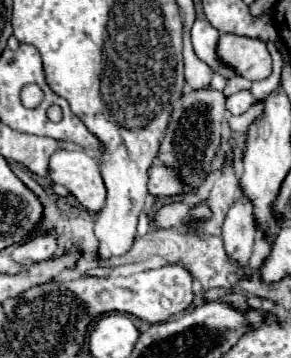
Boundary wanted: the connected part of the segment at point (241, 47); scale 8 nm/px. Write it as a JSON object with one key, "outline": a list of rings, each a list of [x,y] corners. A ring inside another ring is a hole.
{"outline":[[[220,35],[216,45],[218,59],[234,69],[236,75],[250,81],[266,79],[272,71],[272,57],[264,41],[240,37],[240,35]]]}

